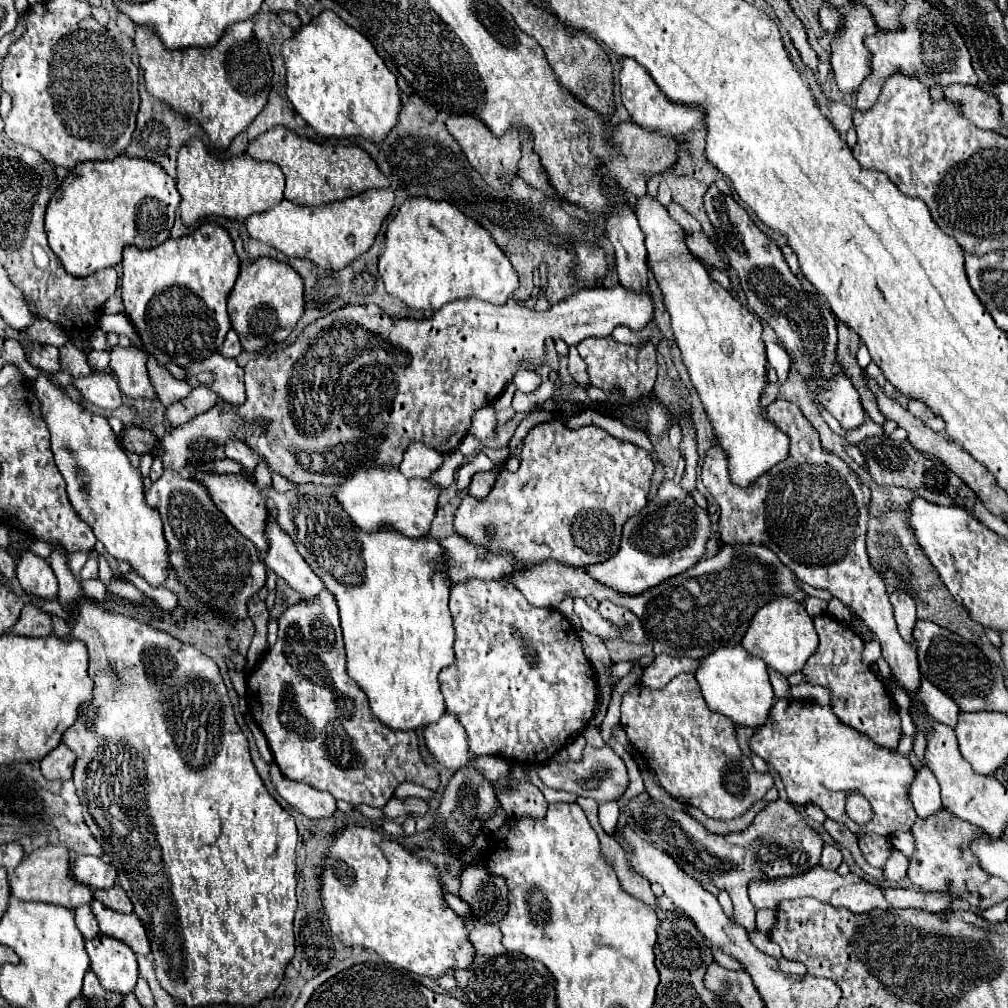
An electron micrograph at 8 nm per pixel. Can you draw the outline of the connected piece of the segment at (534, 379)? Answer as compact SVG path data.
M518 372L513 378L516 390L524 393L531 393L541 385L541 378L534 372Z

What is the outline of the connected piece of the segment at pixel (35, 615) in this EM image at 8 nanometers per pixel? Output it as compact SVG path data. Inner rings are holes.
M28 602L22 608L20 620L12 626L12 634L28 636L28 638L40 638L52 632L52 620L48 614L44 614L40 608L36 608L32 602Z

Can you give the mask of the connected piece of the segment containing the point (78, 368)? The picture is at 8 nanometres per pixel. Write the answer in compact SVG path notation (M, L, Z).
M66 342L60 348L60 362L62 362L64 370L70 372L74 378L84 378L84 376L88 376L88 372L92 372L86 364L86 354L80 352L76 346L72 346L70 342Z

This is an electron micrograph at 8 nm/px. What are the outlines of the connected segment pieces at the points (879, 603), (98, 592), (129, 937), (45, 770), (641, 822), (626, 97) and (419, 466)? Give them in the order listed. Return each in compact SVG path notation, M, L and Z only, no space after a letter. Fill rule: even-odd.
M774 400L768 406L766 418L788 434L790 454L750 486L742 488L732 484L728 456L720 446L712 446L704 454L702 482L720 506L718 526L722 540L726 544L764 544L772 548L780 562L792 568L796 578L814 588L828 590L834 598L844 602L880 640L882 656L890 664L892 676L914 694L920 686L916 650L898 634L884 580L870 566L866 554L868 486L858 480L846 462L820 446L818 432L796 404Z
M86 580L82 582L82 588L84 592L94 598L96 602L104 602L108 598L108 592L106 592L106 586L100 582L100 580Z
M94 900L90 906L92 906L94 918L98 920L98 928L104 936L112 936L112 938L128 944L138 956L148 956L150 944L146 938L146 930L142 926L142 922L136 918L136 914L114 912L114 910L106 908L104 904L100 904L98 900Z
M60 744L58 748L54 748L54 752L50 752L42 762L40 762L40 770L44 774L46 780L70 780L72 778L72 770L74 770L74 762L76 756L74 752L70 752L64 744Z
M648 792L630 798L628 810L632 814L632 820L648 836L658 836L656 844L670 852L670 856L680 864L684 872L688 872L698 882L712 882L720 890L728 890L732 898L734 920L750 932L756 930L756 909L748 897L748 882L752 878L772 880L808 872L818 864L824 846L820 834L814 832L802 820L798 810L784 800L768 804L742 834L728 836L708 832L690 814L686 814L684 810L672 810L670 806L652 800Z
M624 58L620 62L620 94L622 94L622 104L630 112L630 118L638 126L642 126L650 132L680 138L682 134L688 134L696 124L702 124L702 112L698 108L670 104L670 100L666 100L666 96L658 90L658 86L650 78L650 74L640 64L636 64L636 60L632 60L632 58Z
M412 444L404 452L404 460L400 464L400 472L406 478L428 478L434 470L438 470L444 462L444 456L424 444Z

